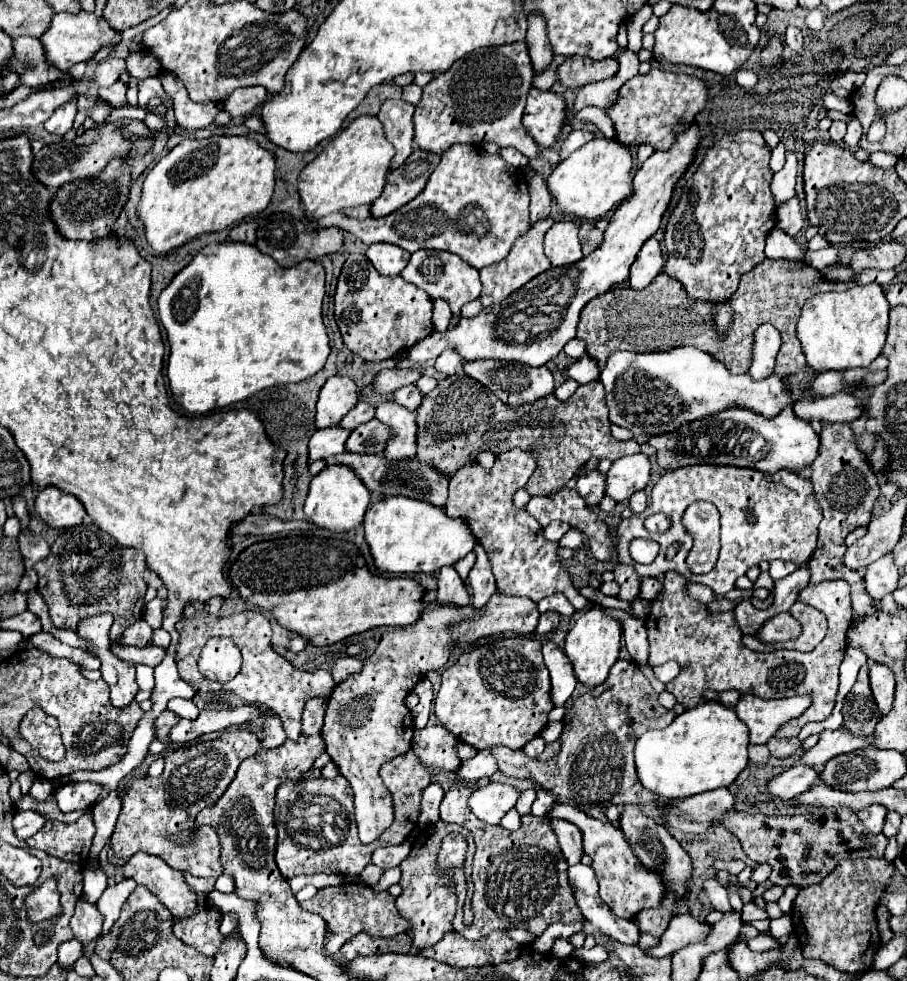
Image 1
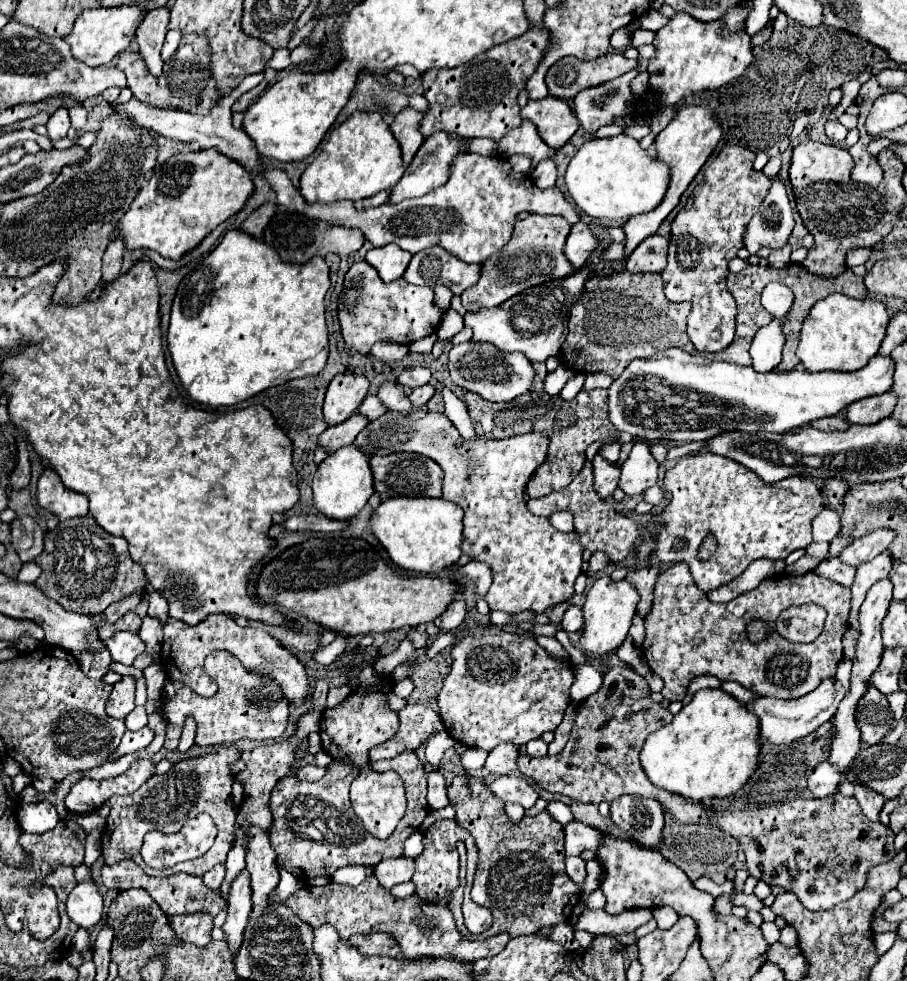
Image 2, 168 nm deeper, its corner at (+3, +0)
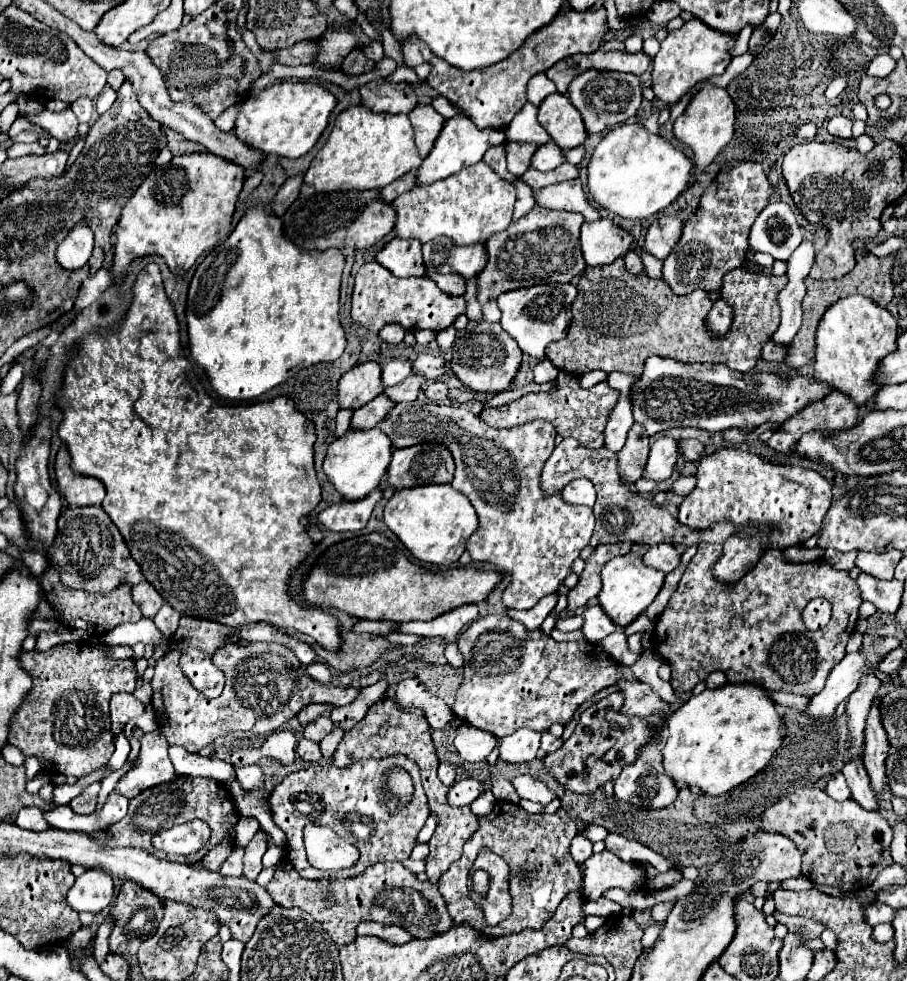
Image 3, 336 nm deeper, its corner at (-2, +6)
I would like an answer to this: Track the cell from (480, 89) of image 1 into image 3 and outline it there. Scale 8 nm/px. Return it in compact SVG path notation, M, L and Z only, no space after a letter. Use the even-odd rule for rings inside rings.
M605 8L597 12L561 12L549 26L543 30L537 30L513 56L509 56L505 62L497 62L489 68L471 70L465 72L461 68L449 66L445 60L437 58L429 46L419 42L419 38L409 36L403 44L403 62L407 66L419 66L423 62L429 62L431 74L427 78L427 84L433 86L441 96L445 96L453 106L457 106L461 112L465 112L479 128L507 128L515 116L527 102L527 82L539 72L547 72L555 62L573 56L573 54L589 54L601 46L603 36L607 34L607 14Z

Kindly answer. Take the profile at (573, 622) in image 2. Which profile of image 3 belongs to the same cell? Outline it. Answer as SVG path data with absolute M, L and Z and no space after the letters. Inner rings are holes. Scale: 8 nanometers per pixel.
M589 606L583 614L585 618L585 626L583 626L583 634L589 642L597 644L601 642L605 636L609 636L611 632L617 630L615 622L605 614L605 610L601 610L601 606Z

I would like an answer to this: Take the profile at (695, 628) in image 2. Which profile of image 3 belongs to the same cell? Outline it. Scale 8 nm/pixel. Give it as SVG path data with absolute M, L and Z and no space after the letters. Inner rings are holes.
M699 544L699 552L691 558L691 562L687 564L687 570L679 582L679 588L675 590L675 594L671 596L667 608L663 610L661 618L657 620L655 624L655 630L665 630L663 638L657 640L657 652L661 654L661 658L665 662L671 664L671 684L675 690L681 690L681 692L691 692L699 682L705 682L705 678L715 672L715 670L721 670L725 672L727 676L727 682L731 684L743 684L743 682L755 682L759 686L763 686L765 690L783 690L783 692L793 692L793 694L803 694L803 696L813 696L813 694L819 694L823 688L825 688L825 682L827 682L827 676L831 674L833 666L837 662L841 662L841 658L845 656L845 646L847 646L847 640L851 636L851 632L855 630L855 622L857 622L857 616L859 616L859 606L861 606L861 592L857 588L857 584L849 578L849 574L845 570L835 570L829 562L809 562L809 564L793 564L793 562L787 562L781 552L777 548L768 549L760 558L754 569L745 575L745 578L735 582L735 584L725 584L725 582L717 582L717 578L713 578L713 562L717 562L717 558L721 556L721 546L719 544ZM811 598L825 598L831 602L833 606L833 614L831 614L831 620L829 624L823 628L823 630L817 630L817 632L809 632L801 620L801 610L807 606L807 602Z

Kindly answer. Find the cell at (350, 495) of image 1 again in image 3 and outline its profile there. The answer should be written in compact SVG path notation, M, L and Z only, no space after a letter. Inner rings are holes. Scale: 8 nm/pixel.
M377 428L371 430L347 430L343 436L335 438L327 450L323 470L333 482L333 486L343 494L345 500L361 500L379 486L381 476L385 474L391 458L389 436Z

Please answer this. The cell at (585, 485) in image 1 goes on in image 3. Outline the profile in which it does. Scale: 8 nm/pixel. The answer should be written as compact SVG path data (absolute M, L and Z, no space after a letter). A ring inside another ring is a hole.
M633 424L627 436L627 444L619 452L619 474L625 484L637 482L645 472L645 462L649 458L649 436L641 424Z

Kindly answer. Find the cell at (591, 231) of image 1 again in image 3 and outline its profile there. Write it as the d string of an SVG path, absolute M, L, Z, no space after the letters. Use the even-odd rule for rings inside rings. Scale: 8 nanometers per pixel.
M629 252L629 254L625 256L625 268L629 268L631 274L643 274L643 272L645 272L641 256L635 254L635 252Z

